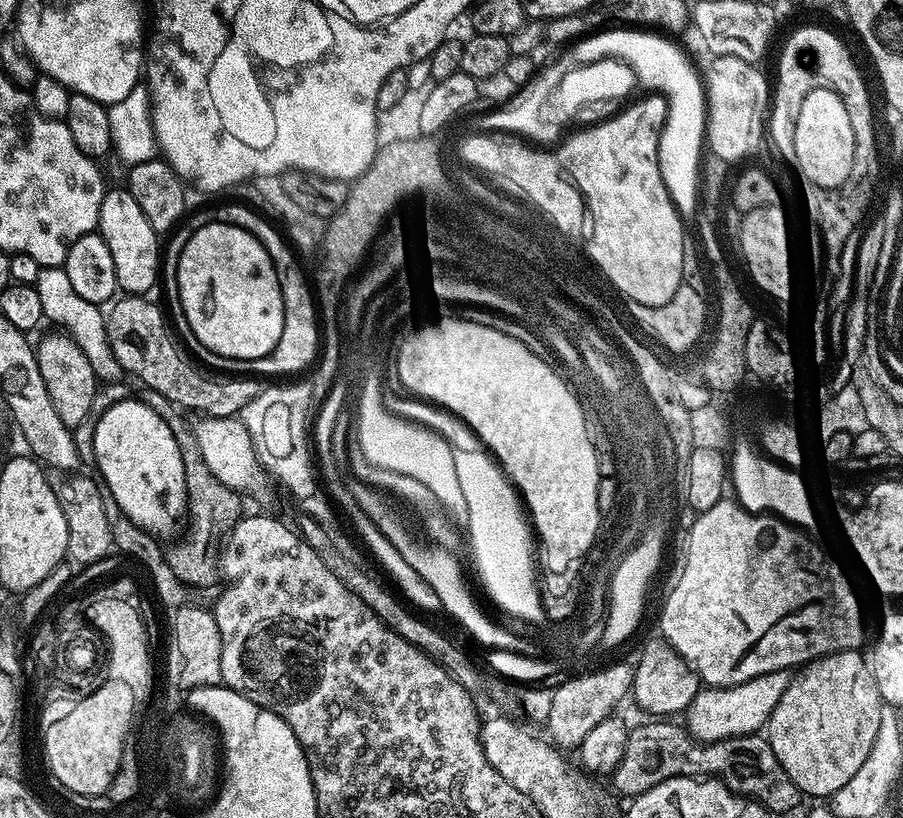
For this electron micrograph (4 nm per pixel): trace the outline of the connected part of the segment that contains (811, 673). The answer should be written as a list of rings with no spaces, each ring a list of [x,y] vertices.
[[[856,650],[819,656],[817,660],[808,661],[795,675],[787,681],[785,692],[778,699],[772,716],[767,720],[766,739],[786,774],[797,784],[805,797],[830,798],[858,773],[858,768],[870,754],[878,734],[883,703],[872,677],[869,661],[865,657],[863,660]]]

